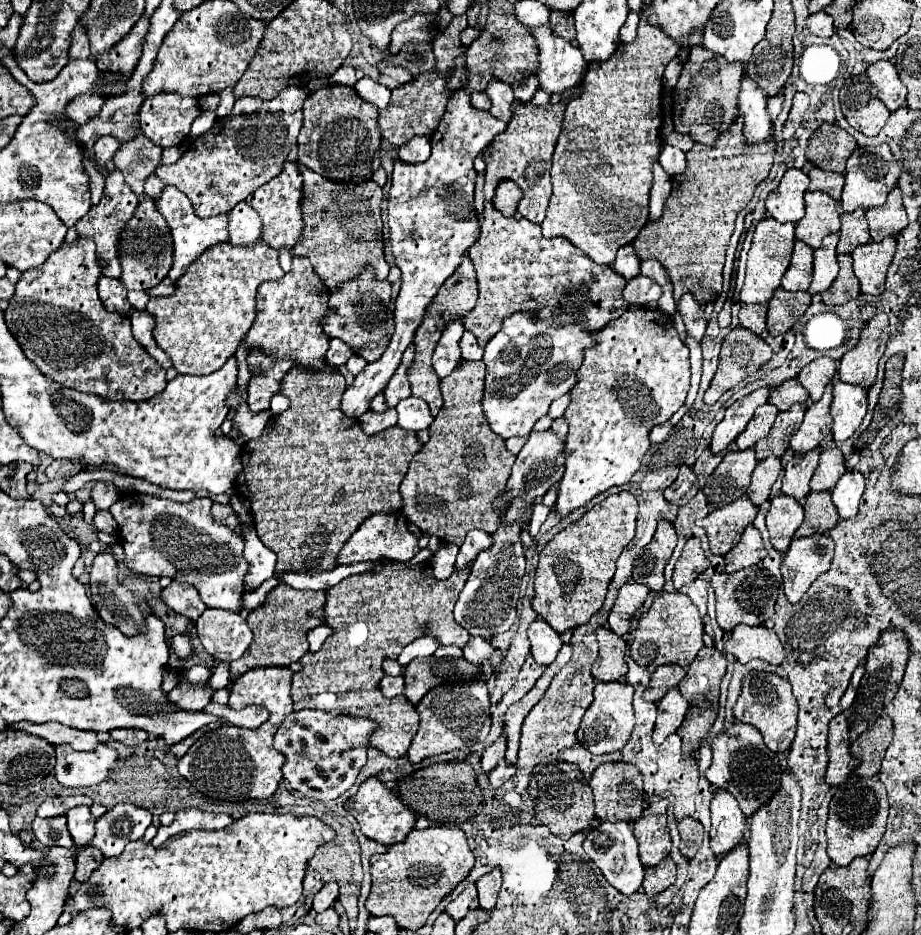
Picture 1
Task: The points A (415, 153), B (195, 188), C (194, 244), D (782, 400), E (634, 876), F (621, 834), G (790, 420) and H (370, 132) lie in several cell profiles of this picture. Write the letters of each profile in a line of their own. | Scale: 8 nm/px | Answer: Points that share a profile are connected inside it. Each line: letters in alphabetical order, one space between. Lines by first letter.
A
B
C
D
E F
G
H

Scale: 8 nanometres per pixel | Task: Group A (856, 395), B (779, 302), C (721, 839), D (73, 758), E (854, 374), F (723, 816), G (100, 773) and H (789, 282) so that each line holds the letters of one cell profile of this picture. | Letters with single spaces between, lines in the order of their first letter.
A
B
C F
D G
E
H

